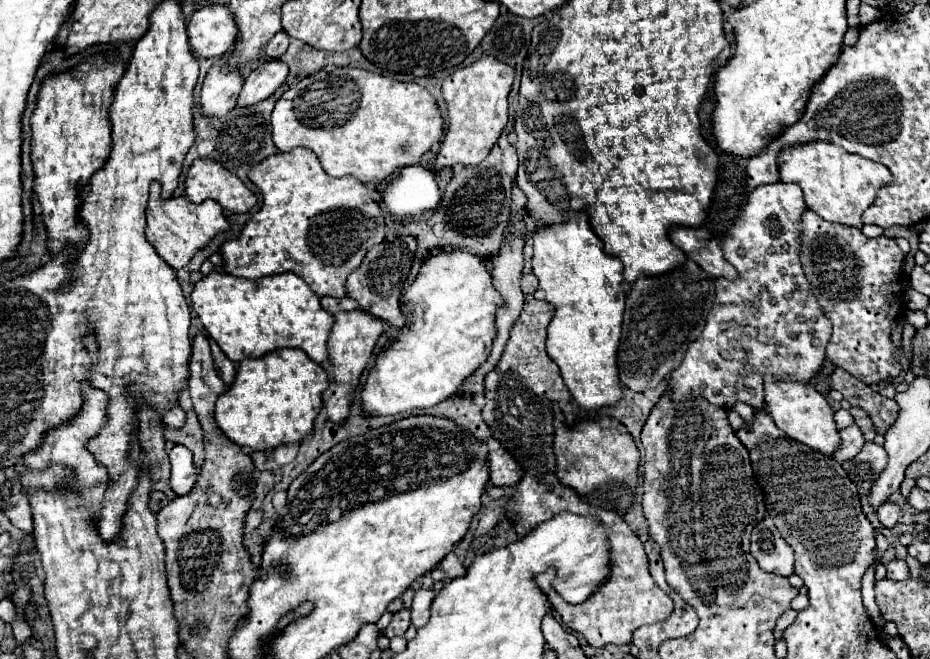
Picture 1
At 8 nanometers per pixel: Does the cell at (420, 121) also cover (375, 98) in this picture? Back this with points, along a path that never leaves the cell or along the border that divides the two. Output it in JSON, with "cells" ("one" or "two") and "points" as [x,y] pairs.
{"cells":"one","points":[[397,108]]}

